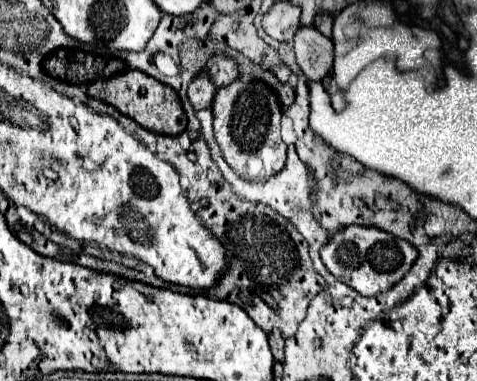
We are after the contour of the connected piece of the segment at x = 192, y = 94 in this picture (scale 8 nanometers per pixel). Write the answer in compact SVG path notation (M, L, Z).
M201 73L201 75L197 75L197 77L189 83L187 95L189 95L191 105L199 111L199 109L205 109L205 107L211 105L213 97L215 97L215 91L217 91L217 89L215 89L215 85L211 83L209 75L207 75L207 73Z

